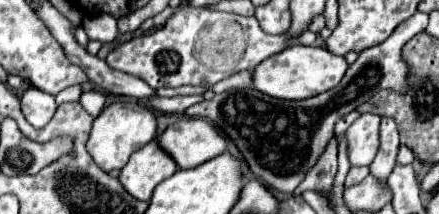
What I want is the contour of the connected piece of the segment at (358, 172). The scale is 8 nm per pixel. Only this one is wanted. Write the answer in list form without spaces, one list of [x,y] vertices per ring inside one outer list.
[[[361,166],[361,168],[351,168],[349,174],[347,174],[347,180],[345,180],[345,186],[355,186],[359,184],[365,176],[369,176],[369,166]]]

